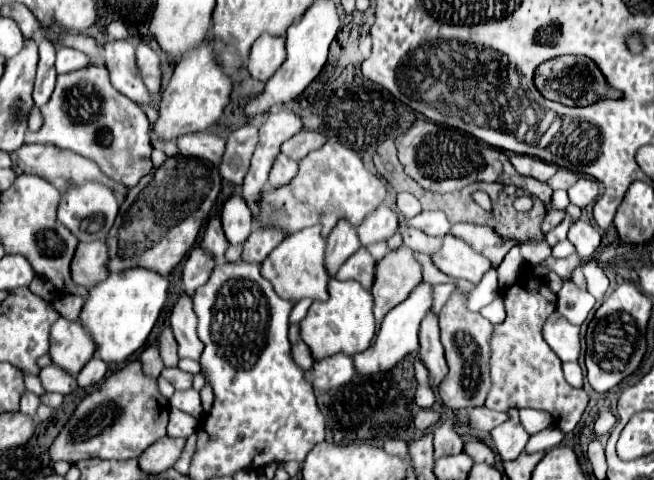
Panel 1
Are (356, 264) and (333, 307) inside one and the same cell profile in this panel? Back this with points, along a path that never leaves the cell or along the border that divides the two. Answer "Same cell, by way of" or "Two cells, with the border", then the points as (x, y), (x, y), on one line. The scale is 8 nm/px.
Two cells, with the border (335, 277), (341, 281), (357, 280), (358, 282), (360, 282), (360, 284), (362, 284), (362, 286), (364, 286), (364, 288), (369, 289)

